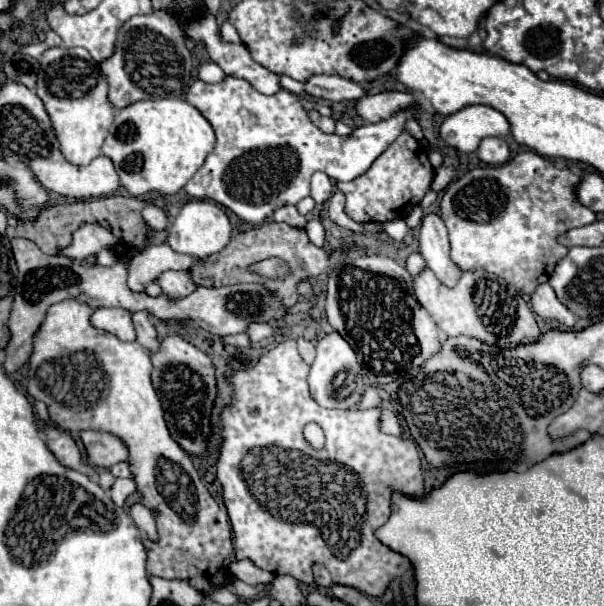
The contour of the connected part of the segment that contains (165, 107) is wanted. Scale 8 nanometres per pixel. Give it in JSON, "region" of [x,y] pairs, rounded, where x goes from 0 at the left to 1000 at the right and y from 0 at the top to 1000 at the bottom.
{"region":[[[268,160],[255,167],[228,167],[222,173],[205,177],[185,200],[179,226],[169,239],[169,252],[179,262],[185,262],[202,305],[212,312],[219,325],[238,325],[245,318],[288,322],[334,276],[341,256],[354,246],[354,236],[354,213],[325,177],[318,177],[311,167],[298,160]]]}

